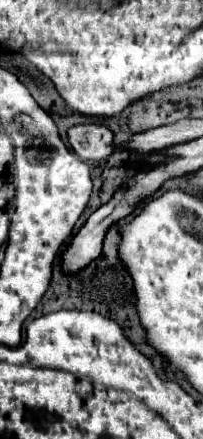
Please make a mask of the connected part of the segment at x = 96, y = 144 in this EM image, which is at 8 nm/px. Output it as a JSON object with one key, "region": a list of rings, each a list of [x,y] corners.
{"region":[[[79,124],[69,128],[69,144],[81,160],[103,160],[113,154],[113,132],[101,124]]]}

